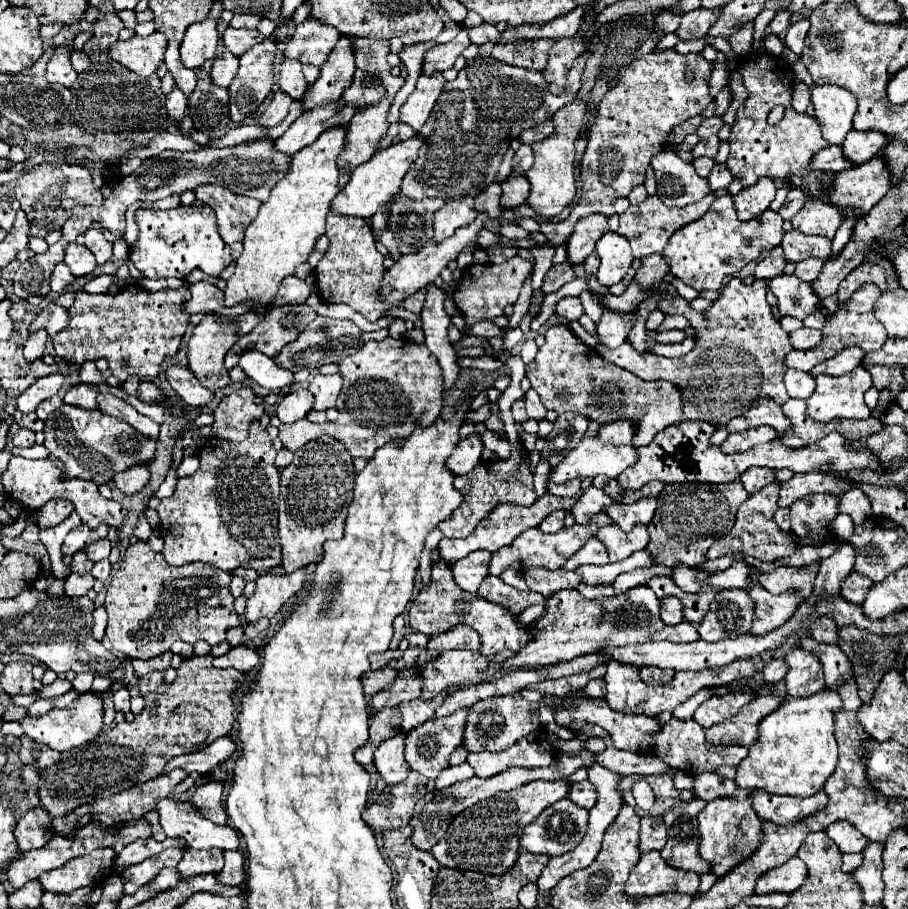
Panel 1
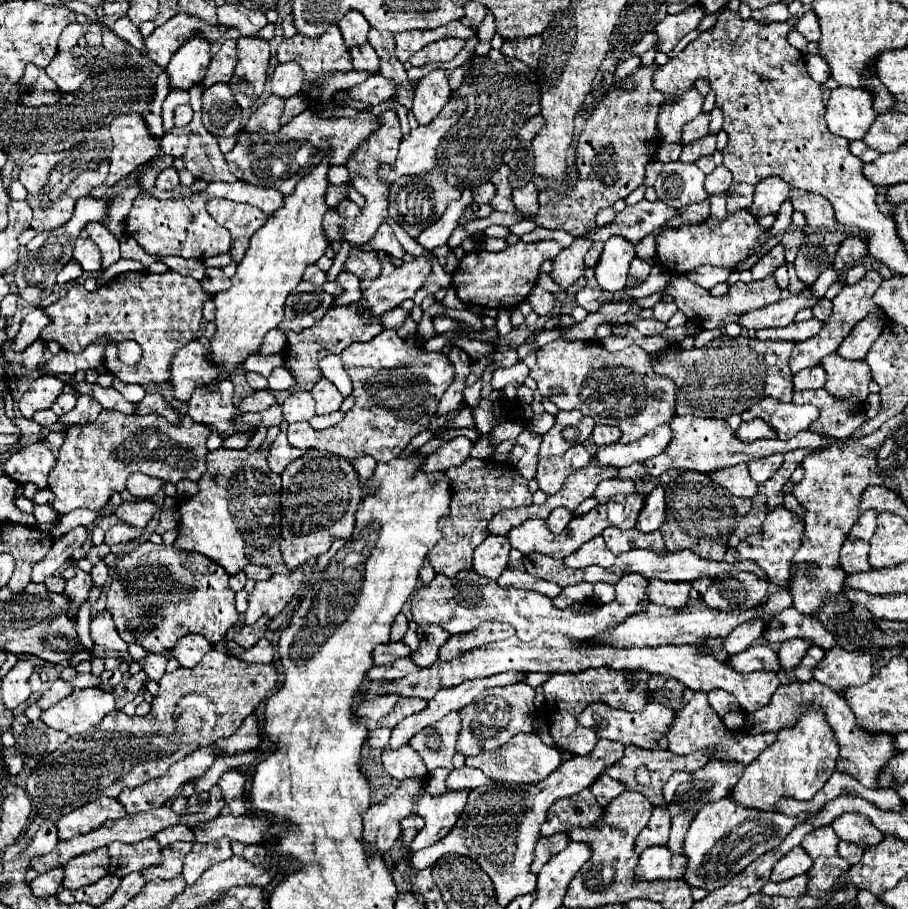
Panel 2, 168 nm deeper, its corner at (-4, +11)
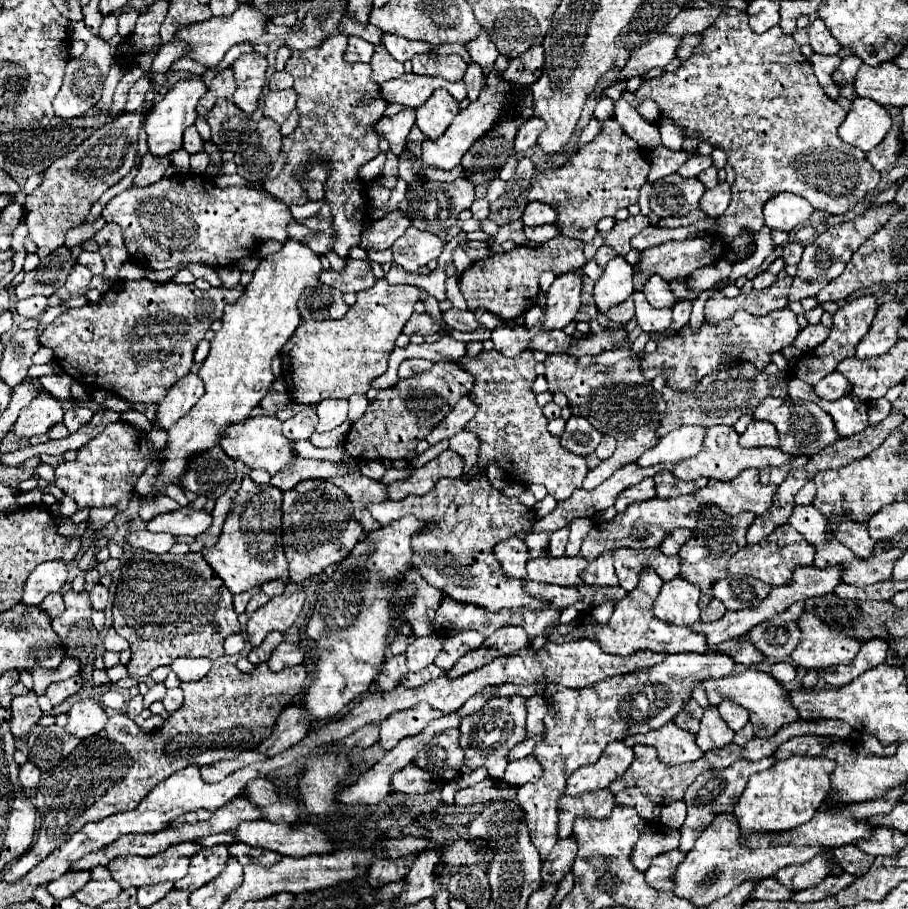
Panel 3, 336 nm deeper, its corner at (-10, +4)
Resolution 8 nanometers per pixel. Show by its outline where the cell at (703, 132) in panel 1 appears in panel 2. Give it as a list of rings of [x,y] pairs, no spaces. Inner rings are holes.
[[[699,113],[693,121],[689,121],[683,127],[681,143],[691,143],[691,141],[697,141],[697,139],[705,137],[709,133],[709,121],[711,121],[711,113]]]

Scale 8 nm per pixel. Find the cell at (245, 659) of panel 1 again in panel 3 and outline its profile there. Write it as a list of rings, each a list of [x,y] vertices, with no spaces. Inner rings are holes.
[[[281,644],[269,658],[267,666],[273,670],[273,672],[281,672],[283,668],[289,668],[289,666],[297,666],[297,664],[303,664],[305,662],[305,650],[301,650],[299,644]]]

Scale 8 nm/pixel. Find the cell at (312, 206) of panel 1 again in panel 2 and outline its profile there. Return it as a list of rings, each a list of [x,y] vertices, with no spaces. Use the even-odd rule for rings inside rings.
[[[323,157],[323,161],[295,185],[293,193],[283,197],[283,207],[269,215],[267,223],[249,239],[249,249],[237,265],[237,273],[231,277],[233,287],[215,295],[217,331],[209,345],[209,357],[213,363],[223,365],[217,379],[227,379],[247,355],[259,351],[265,333],[283,321],[285,297],[299,285],[305,267],[315,263],[329,247],[323,229],[323,215],[329,211],[325,203],[329,167],[329,157]]]

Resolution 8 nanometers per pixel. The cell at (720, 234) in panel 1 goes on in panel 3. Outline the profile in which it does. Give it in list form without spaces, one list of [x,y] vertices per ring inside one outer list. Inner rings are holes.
[[[689,238],[689,240],[683,240],[683,242],[669,240],[661,246],[647,248],[647,250],[641,252],[639,262],[633,266],[633,270],[635,270],[633,286],[635,286],[635,290],[643,290],[645,282],[653,274],[659,274],[667,282],[671,282],[675,278],[689,278],[697,268],[703,268],[707,264],[717,262],[723,256],[723,250],[725,250],[725,244],[721,244],[721,242],[697,242],[697,238]]]

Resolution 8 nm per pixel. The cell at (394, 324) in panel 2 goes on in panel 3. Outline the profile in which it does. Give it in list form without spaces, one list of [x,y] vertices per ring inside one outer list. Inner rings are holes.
[[[415,312],[415,314],[409,318],[409,322],[405,324],[405,330],[403,330],[403,334],[407,334],[407,336],[411,336],[411,334],[427,336],[427,334],[435,334],[435,332],[445,332],[445,334],[449,334],[449,328],[443,326],[441,322],[433,322],[433,318],[431,318],[427,312],[423,312],[423,314],[417,314],[417,312]]]

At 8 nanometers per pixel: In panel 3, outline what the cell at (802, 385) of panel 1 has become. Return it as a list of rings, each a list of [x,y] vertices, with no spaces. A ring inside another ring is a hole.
[[[833,372],[815,384],[815,392],[823,400],[839,400],[851,392],[851,382],[843,374]]]

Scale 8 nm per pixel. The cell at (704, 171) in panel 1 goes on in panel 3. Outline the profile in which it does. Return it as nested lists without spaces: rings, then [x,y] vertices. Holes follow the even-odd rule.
[[[711,166],[711,168],[707,168],[707,170],[703,170],[699,176],[697,176],[697,180],[705,186],[705,188],[713,188],[713,186],[717,186],[717,170]]]

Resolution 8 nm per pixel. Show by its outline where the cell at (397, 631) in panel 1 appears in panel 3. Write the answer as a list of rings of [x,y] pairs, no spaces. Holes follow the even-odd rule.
[[[395,636],[395,638],[391,640],[391,644],[389,644],[389,650],[391,650],[391,654],[393,654],[393,656],[397,656],[397,654],[403,654],[403,652],[407,650],[409,642],[411,642],[411,638],[409,638],[409,636]]]

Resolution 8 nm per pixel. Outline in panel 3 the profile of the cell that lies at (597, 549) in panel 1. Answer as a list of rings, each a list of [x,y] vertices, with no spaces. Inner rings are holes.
[[[601,554],[601,558],[589,562],[587,570],[581,572],[581,580],[589,586],[619,586],[613,568],[613,554]]]

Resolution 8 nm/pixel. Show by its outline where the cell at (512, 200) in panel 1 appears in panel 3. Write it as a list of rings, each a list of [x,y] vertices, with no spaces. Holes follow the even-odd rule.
[[[531,202],[523,212],[525,226],[543,226],[543,224],[553,224],[555,220],[557,220],[557,212],[549,204]]]

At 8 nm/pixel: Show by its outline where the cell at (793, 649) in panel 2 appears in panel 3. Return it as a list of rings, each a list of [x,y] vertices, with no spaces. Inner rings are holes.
[[[803,612],[797,620],[797,626],[801,630],[801,640],[791,652],[791,658],[797,666],[803,668],[829,668],[837,664],[849,664],[863,644],[859,638],[831,630],[811,612]]]

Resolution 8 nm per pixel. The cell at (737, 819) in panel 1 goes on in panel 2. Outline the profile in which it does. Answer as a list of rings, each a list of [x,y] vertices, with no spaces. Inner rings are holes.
[[[723,797],[715,803],[707,803],[691,823],[685,835],[685,851],[683,855],[689,859],[685,881],[691,887],[705,887],[713,891],[729,883],[737,873],[741,873],[751,861],[761,857],[763,853],[775,849],[787,833],[793,831],[797,823],[803,823],[809,815],[785,817],[781,813],[769,815],[755,809],[741,807],[733,803],[729,797]]]

